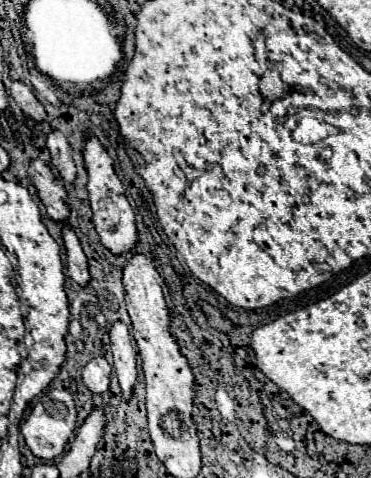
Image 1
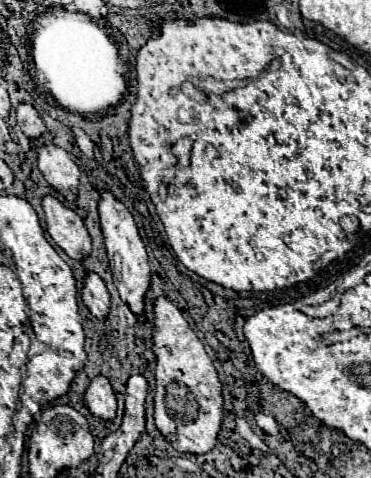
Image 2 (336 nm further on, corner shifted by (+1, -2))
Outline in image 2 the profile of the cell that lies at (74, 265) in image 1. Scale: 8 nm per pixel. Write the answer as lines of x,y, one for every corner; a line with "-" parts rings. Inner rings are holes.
88,271
84,277
84,287
82,287
82,301
90,309
90,313
98,319
104,319
108,315
110,307
110,295
104,285
104,281
94,273

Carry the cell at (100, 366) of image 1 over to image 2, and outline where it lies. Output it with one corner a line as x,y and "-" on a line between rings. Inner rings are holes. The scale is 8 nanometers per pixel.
96,375
84,393
84,403
88,411
106,421
116,417
116,397
104,375

